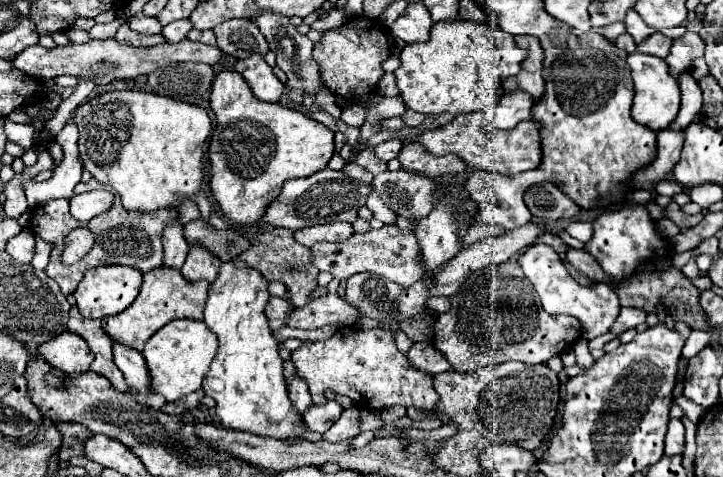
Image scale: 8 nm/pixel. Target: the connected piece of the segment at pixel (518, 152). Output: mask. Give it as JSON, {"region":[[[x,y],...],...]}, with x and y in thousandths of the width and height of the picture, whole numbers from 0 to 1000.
{"region":[[[668,235],[660,239],[638,239],[627,256],[585,277],[577,298],[585,302],[599,327],[629,323],[635,327],[649,352],[665,352],[693,369],[712,369],[718,361],[743,356],[748,344],[748,289],[740,252],[721,256],[710,273],[690,273],[671,252]]]}

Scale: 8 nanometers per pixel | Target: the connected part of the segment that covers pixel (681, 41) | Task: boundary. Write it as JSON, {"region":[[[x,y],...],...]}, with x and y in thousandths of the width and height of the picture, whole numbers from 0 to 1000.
{"region":[[[947,67],[942,80],[931,84],[928,113],[920,122],[925,151],[931,164],[939,164],[945,151],[956,143],[956,130],[967,117],[972,117],[972,84],[961,67]]]}

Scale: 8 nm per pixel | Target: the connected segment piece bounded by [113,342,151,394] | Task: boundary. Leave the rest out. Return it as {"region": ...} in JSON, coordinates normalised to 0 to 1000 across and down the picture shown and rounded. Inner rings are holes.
{"region":[[[156,717],[156,746],[159,746],[162,771],[170,780],[178,809],[192,818],[195,826],[209,826],[206,822],[206,801],[209,801],[206,797],[206,776],[201,767],[201,755],[198,755],[195,738]]]}

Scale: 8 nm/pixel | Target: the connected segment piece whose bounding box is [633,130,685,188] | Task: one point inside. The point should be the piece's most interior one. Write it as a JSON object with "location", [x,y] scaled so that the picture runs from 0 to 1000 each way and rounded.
{"location":[925,300]}

